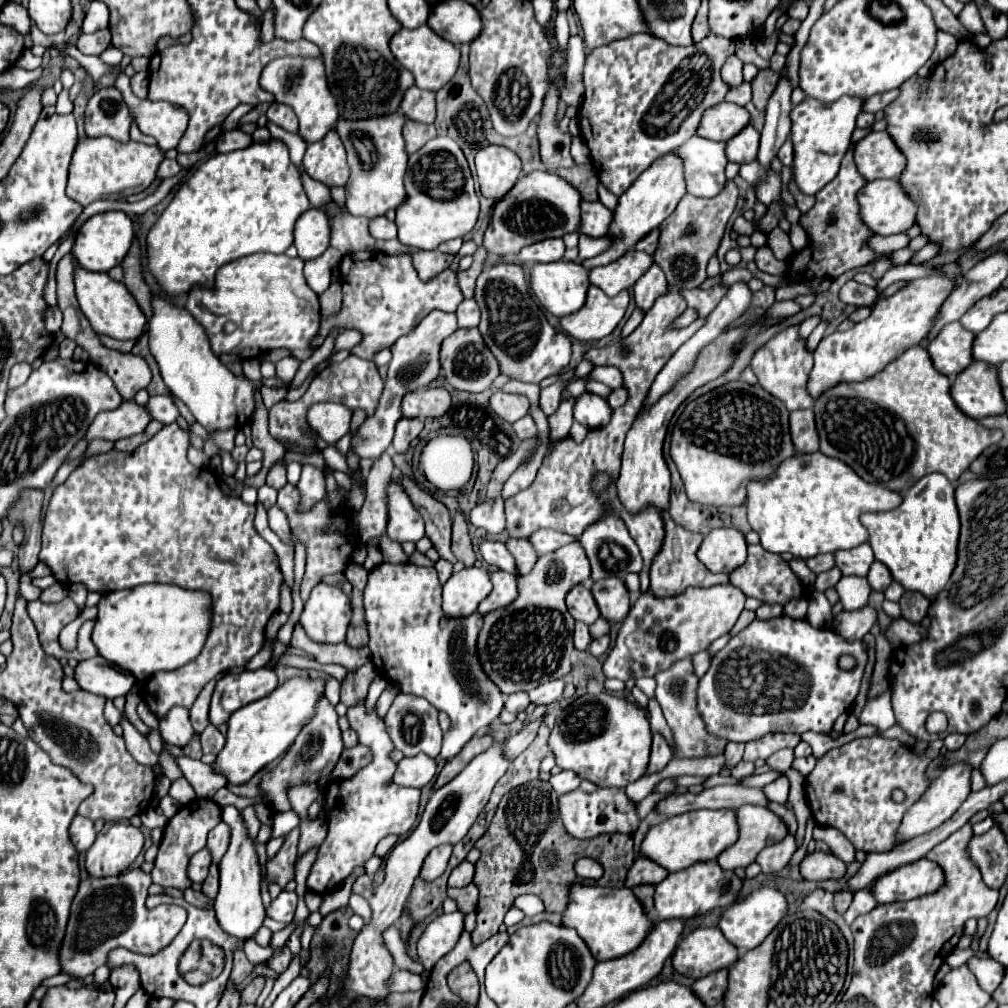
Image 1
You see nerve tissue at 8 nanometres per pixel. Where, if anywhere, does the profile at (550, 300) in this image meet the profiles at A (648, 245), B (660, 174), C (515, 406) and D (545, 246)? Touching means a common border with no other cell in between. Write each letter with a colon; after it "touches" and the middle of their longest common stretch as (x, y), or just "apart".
A: apart
B: touches (582, 266)
C: apart
D: touches (546, 262)

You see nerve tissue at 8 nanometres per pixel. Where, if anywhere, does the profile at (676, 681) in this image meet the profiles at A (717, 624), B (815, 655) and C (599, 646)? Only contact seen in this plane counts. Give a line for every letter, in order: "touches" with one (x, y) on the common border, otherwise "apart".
A: touches (672, 664)
B: touches (703, 719)
C: apart

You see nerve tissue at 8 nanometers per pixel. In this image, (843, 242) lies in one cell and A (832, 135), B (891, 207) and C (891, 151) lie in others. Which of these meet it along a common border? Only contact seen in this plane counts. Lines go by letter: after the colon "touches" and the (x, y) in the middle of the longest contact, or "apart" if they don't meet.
A: touches (836, 174)
B: touches (858, 210)
C: touches (856, 166)

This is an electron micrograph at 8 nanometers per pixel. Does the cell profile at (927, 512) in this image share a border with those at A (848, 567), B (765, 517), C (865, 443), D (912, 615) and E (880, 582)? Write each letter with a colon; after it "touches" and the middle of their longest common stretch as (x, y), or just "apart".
A: touches (871, 550)
B: touches (876, 511)
C: touches (928, 474)
D: touches (919, 594)
E: touches (886, 567)

